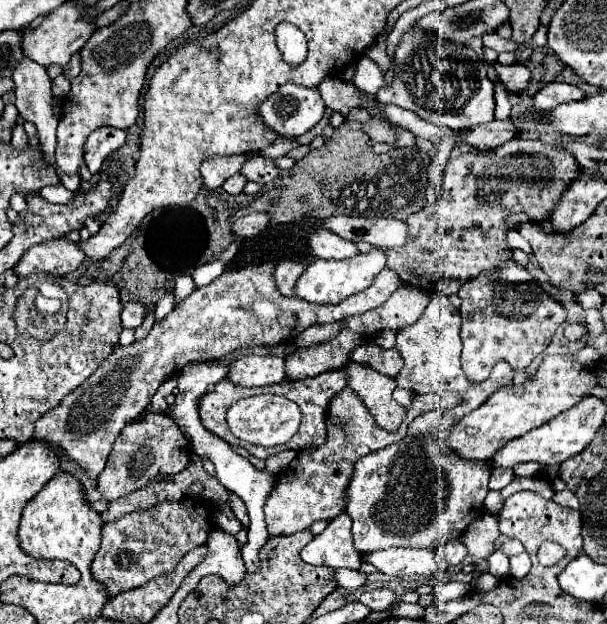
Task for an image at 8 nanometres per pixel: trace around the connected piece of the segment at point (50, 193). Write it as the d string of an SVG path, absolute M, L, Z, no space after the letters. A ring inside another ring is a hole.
M62 184L47 186L40 190L40 194L50 203L66 204L74 198L74 192L66 189Z

